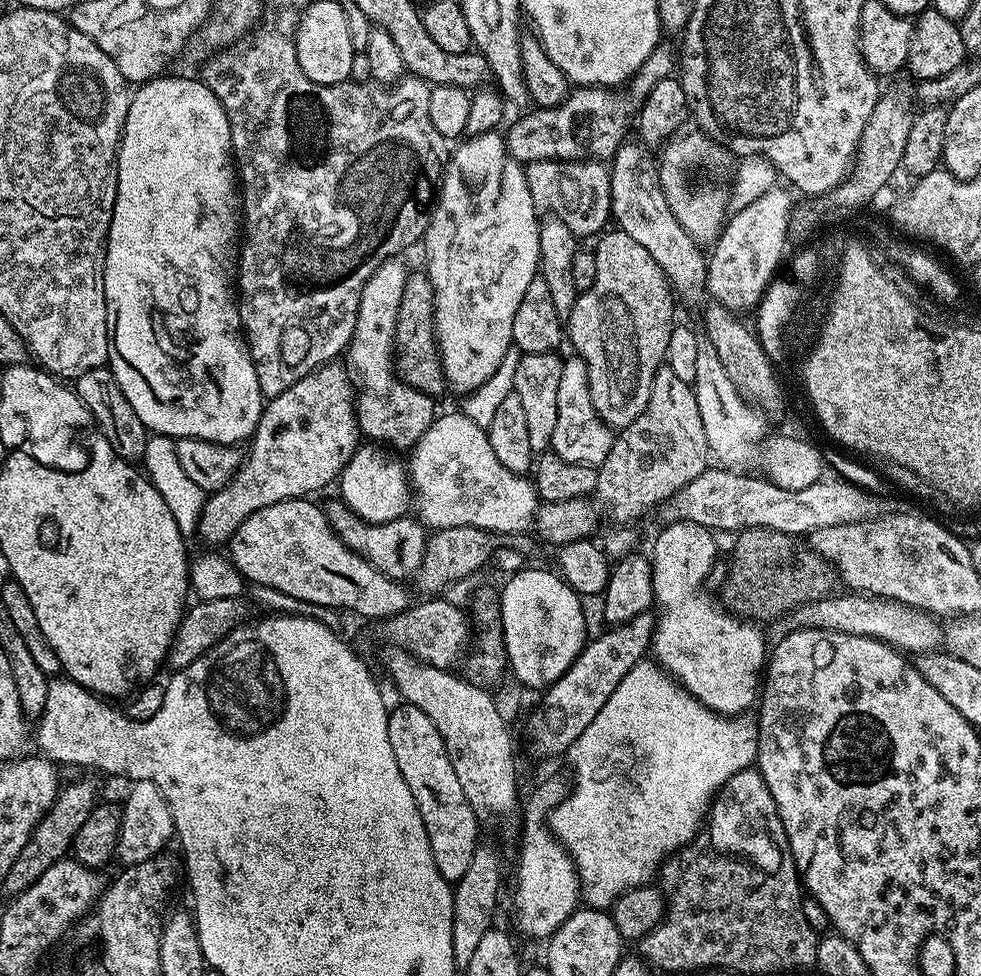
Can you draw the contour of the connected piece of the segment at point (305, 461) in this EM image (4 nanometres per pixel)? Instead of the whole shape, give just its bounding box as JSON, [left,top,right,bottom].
[198,364,362,545]

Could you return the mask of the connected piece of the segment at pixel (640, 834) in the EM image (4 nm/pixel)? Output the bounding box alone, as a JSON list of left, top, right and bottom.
[546,659,759,909]

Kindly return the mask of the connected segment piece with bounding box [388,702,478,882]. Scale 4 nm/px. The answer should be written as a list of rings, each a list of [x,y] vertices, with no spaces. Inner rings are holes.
[[[400,702],[397,708],[393,707],[389,711],[388,729],[394,758],[398,758],[398,770],[402,770],[402,778],[406,778],[410,794],[414,794],[414,802],[418,802],[434,862],[442,878],[450,882],[458,881],[470,867],[470,858],[474,858],[474,850],[478,846],[478,821],[466,793],[462,791],[462,782],[458,782],[458,774],[454,774],[442,734],[438,734],[438,726],[430,722],[425,712],[407,702]]]

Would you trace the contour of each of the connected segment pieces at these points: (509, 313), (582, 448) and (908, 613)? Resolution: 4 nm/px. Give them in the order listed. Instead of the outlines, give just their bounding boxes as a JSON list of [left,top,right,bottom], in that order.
[[422,131,541,392],[551,354,614,466],[790,594,942,654]]

